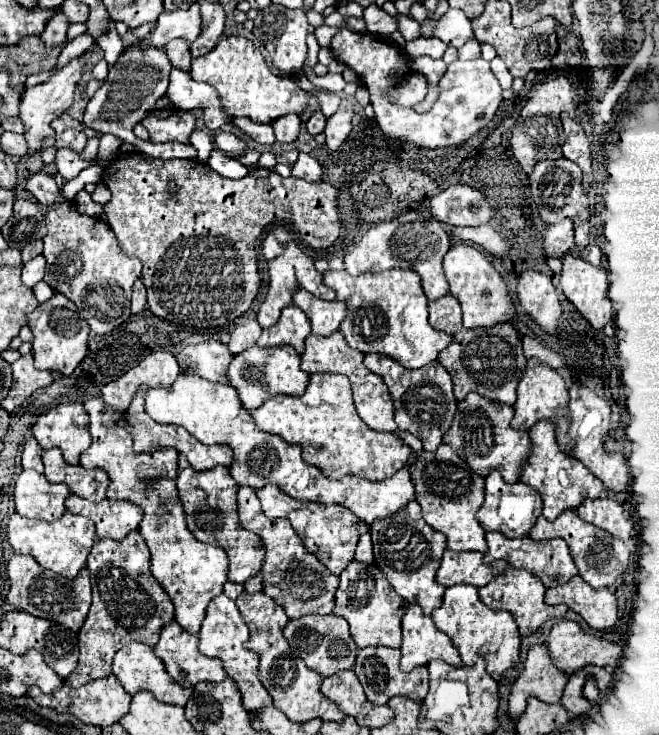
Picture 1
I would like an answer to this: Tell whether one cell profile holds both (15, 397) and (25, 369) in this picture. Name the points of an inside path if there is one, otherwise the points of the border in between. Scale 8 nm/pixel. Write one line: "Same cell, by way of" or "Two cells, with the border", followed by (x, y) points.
Same cell, by way of (28, 382)

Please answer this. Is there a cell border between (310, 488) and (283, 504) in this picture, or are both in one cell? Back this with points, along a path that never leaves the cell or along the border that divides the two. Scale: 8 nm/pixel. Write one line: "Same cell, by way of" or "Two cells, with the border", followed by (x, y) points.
Two cells, with the border (257, 491), (266, 486), (266, 484), (275, 484), (278, 485), (282, 492), (298, 500), (321, 502), (324, 504), (342, 504), (345, 507)

